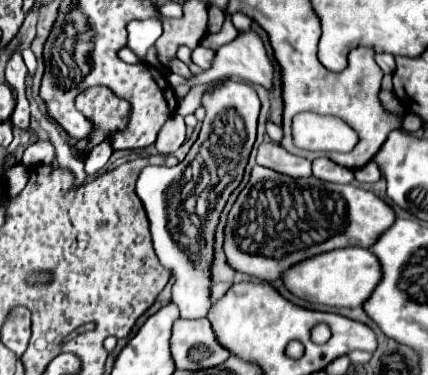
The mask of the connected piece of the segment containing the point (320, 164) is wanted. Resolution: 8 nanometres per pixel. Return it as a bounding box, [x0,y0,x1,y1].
[313,157,353,183]

